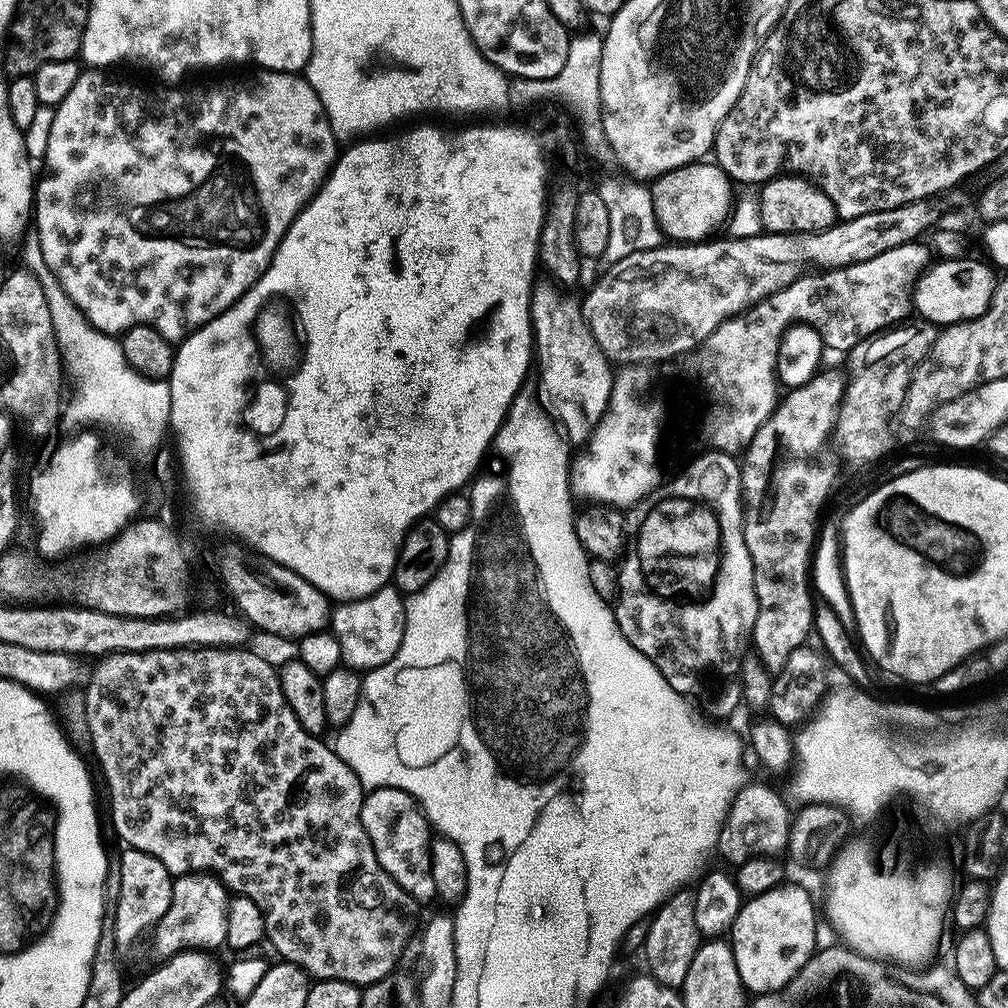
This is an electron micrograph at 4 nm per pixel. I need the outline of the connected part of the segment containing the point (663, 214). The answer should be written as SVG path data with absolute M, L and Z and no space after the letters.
M697 162L687 164L685 168L675 168L656 177L650 187L656 221L669 241L704 242L720 223L720 227L725 223L725 213L724 216L720 212L708 213L708 192L724 192L730 187L728 176L715 162Z

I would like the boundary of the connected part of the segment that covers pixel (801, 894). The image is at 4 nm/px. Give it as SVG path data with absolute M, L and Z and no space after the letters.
M785 882L779 888L745 899L740 905L738 918L731 926L730 943L745 989L754 994L777 992L779 988L786 986L786 982L796 977L801 966L817 951L816 908L812 905L811 894L796 884Z

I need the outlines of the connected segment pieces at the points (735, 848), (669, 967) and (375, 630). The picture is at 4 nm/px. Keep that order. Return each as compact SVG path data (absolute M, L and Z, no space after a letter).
M745 783L732 799L732 809L724 819L716 848L732 866L738 866L755 856L776 856L787 849L792 817L787 802L770 785Z
M679 888L672 893L657 908L650 926L650 934L642 949L642 957L648 963L649 975L668 988L683 987L686 973L693 961L694 954L702 943L702 937L695 921L694 900L696 893L693 889Z
M385 586L361 600L345 600L337 603L330 612L330 631L342 646L342 661L347 667L371 670L388 664L398 646L402 646L402 634L406 626L405 597L399 588Z

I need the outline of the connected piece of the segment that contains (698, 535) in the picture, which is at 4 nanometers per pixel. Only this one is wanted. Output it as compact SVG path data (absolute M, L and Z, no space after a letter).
M661 498L662 500L658 501L656 505L653 506L652 509L649 510L648 513L644 516L644 525L641 526L640 529L636 532L636 537L631 537L630 540L630 548L633 548L633 553L643 554L646 552L675 552L679 553L682 550L687 550L688 552L701 552L702 550L706 550L708 552L712 552L712 554L719 554L720 552L720 544L722 544L722 540L724 540L724 531L721 530L722 522L718 522L718 518L722 518L722 511L717 510L712 506L711 503L701 502L699 499L671 499L671 498Z

